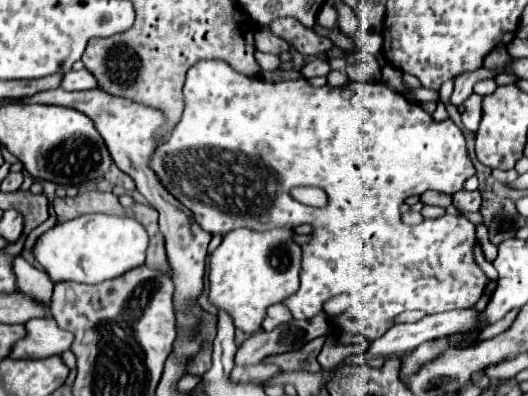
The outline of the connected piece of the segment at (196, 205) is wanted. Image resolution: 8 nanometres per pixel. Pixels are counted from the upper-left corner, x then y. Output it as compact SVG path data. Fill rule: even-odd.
M202 60L188 70L186 84L184 84L182 120L174 128L170 140L166 140L164 144L160 144L156 148L156 152L150 158L150 168L158 176L160 184L176 200L180 200L180 204L184 204L192 212L194 220L210 234L224 236L236 228L266 232L266 230L280 228L280 226L294 228L300 224L310 224L312 226L312 234L310 234L312 240L302 246L300 290L296 294L306 292L306 282L316 282L316 314L318 314L318 310L322 310L322 304L328 298L332 298L334 294L342 294L342 292L360 294L360 300L354 306L350 306L348 312L336 316L336 326L338 326L336 330L340 332L336 338L338 344L356 344L356 336L364 342L374 342L376 338L384 336L394 326L394 318L406 310L424 310L426 314L438 314L438 312L446 312L446 310L454 310L454 308L472 308L480 300L480 296L484 294L484 288L488 284L488 276L484 274L484 270L474 260L476 226L472 222L468 222L464 215L446 214L437 219L420 222L418 226L406 226L400 222L400 204L408 196L424 192L424 190L462 190L464 182L470 176L474 176L476 170L468 158L466 140L462 136L462 130L450 118L444 122L434 122L432 116L420 108L420 104L406 100L402 94L390 90L382 82L354 82L354 80L350 80L338 88L332 88L328 84L322 88L316 88L316 86L310 86L308 80L304 80L304 78L288 80L288 82L262 82L262 80L256 80L250 76L246 78L246 76L240 76L238 72L232 72L232 68L228 64L224 64L222 60ZM298 186L322 188L328 196L328 204L322 208L300 204L298 200L294 200L290 196L290 190L298 188Z

